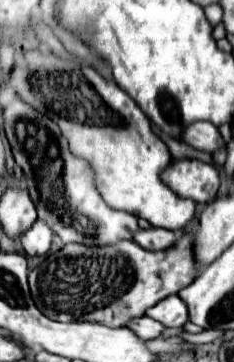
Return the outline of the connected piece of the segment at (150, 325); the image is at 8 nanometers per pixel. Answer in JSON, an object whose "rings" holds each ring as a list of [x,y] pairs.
{"rings":[[[147,315],[129,321],[129,325],[125,325],[125,327],[127,327],[127,329],[133,329],[133,333],[137,333],[137,337],[143,337],[143,339],[155,339],[155,337],[159,337],[161,331],[165,329],[163,325],[159,325],[157,321],[149,319]]]}

